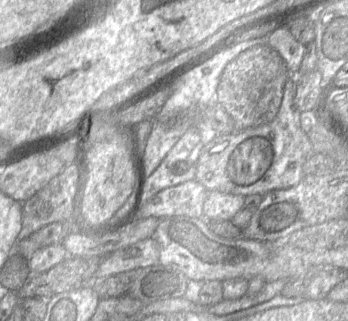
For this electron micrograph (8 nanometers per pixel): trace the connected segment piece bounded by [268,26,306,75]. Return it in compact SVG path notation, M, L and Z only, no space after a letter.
M279 26L268 35L268 45L284 59L292 75L297 75L306 46L298 42L287 26Z

